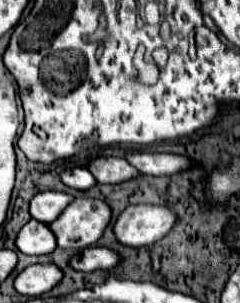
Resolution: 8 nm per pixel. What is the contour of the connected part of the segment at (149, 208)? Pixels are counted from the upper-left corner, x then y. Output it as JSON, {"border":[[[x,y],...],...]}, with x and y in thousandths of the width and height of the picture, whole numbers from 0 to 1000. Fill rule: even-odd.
{"border":[[[692,673],[533,680],[483,726],[475,772],[525,812],[625,812],[675,792],[742,733]]]}

